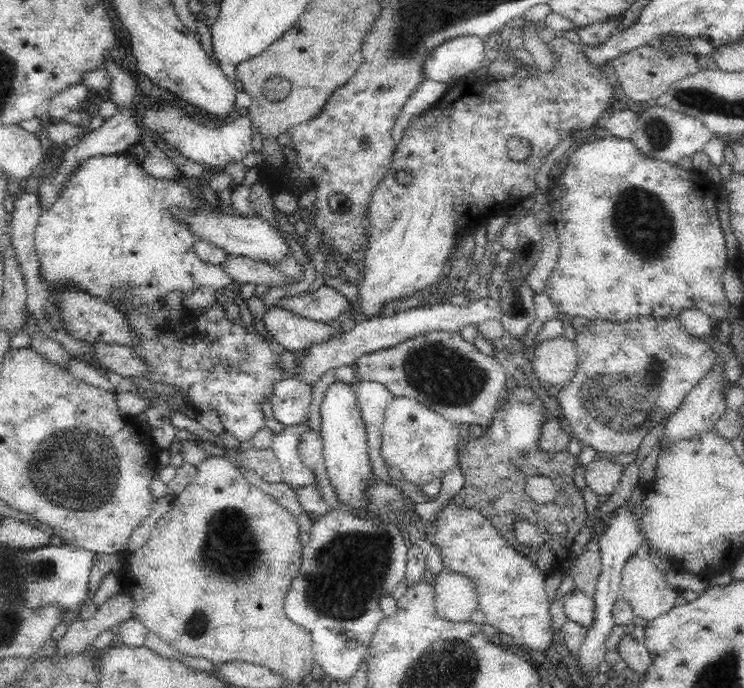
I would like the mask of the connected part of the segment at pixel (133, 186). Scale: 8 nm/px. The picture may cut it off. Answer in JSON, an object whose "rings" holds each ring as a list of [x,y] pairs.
{"rings":[[[124,152],[122,154],[112,154],[112,156],[96,157],[91,158],[90,161],[86,160],[84,164],[80,164],[80,168],[70,176],[70,180],[64,184],[64,190],[60,194],[60,198],[56,200],[56,204],[42,212],[40,215],[38,226],[35,230],[34,235],[34,251],[36,251],[36,259],[38,259],[38,273],[40,273],[40,279],[44,281],[44,285],[48,287],[48,298],[46,302],[42,305],[44,313],[46,313],[46,319],[48,319],[48,324],[50,324],[50,330],[52,332],[60,332],[60,334],[68,334],[66,330],[65,323],[61,320],[60,312],[58,311],[58,305],[54,303],[56,296],[64,291],[67,287],[74,289],[80,293],[90,295],[114,308],[120,310],[126,310],[126,308],[131,308],[131,310],[138,310],[138,308],[144,308],[144,306],[151,306],[156,304],[156,302],[161,302],[164,298],[167,298],[170,294],[180,293],[180,295],[185,295],[187,292],[192,292],[199,288],[209,288],[215,292],[229,289],[229,286],[233,284],[233,279],[228,273],[222,270],[222,268],[213,267],[209,263],[204,263],[200,258],[198,258],[197,253],[194,249],[194,242],[199,238],[188,223],[184,223],[180,217],[174,215],[174,208],[179,208],[179,210],[189,210],[189,212],[196,212],[200,207],[198,205],[198,198],[192,194],[192,190],[186,185],[186,176],[182,171],[169,178],[156,178],[152,175],[145,173],[144,169],[141,168],[141,163],[136,161],[136,158],[132,158],[132,154],[129,152]]]}

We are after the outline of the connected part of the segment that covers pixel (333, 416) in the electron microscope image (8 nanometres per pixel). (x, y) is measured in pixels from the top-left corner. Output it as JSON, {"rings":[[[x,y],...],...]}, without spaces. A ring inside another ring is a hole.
{"rings":[[[337,377],[326,388],[324,400],[320,405],[320,428],[318,430],[323,440],[323,456],[330,475],[330,483],[336,489],[340,501],[344,505],[363,510],[363,488],[374,475],[367,457],[367,438],[365,426],[360,416],[357,404],[357,386],[354,383],[346,383]]]}

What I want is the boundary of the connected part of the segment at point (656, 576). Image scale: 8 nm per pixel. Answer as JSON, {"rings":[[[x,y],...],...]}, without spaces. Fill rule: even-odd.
{"rings":[[[643,552],[634,553],[624,563],[621,570],[620,588],[621,597],[630,603],[634,616],[646,618],[648,622],[666,614],[674,606],[677,606],[676,594],[678,589],[668,584],[665,575],[660,573],[660,570],[654,564],[654,560]]]}

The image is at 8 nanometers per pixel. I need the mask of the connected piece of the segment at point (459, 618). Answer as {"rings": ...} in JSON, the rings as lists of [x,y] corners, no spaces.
{"rings":[[[443,570],[438,574],[436,608],[440,617],[454,622],[468,622],[474,610],[479,610],[476,583],[466,575]]]}

